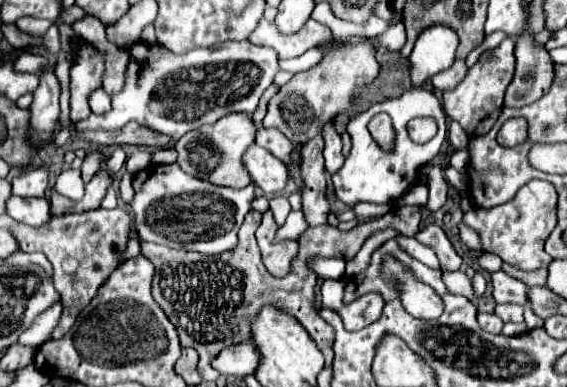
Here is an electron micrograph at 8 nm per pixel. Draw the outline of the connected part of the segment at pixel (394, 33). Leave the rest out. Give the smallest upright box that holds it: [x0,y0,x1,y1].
[350,22,406,50]

